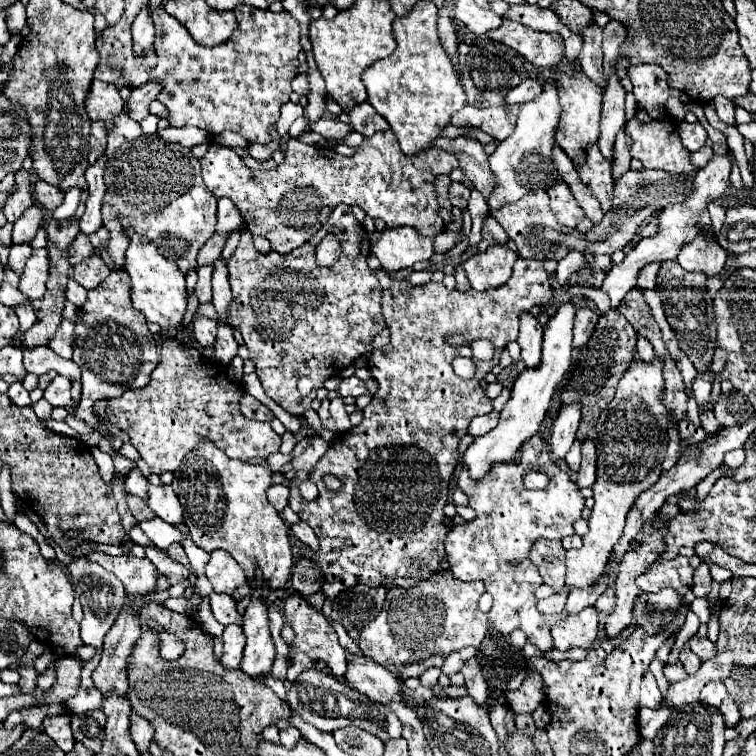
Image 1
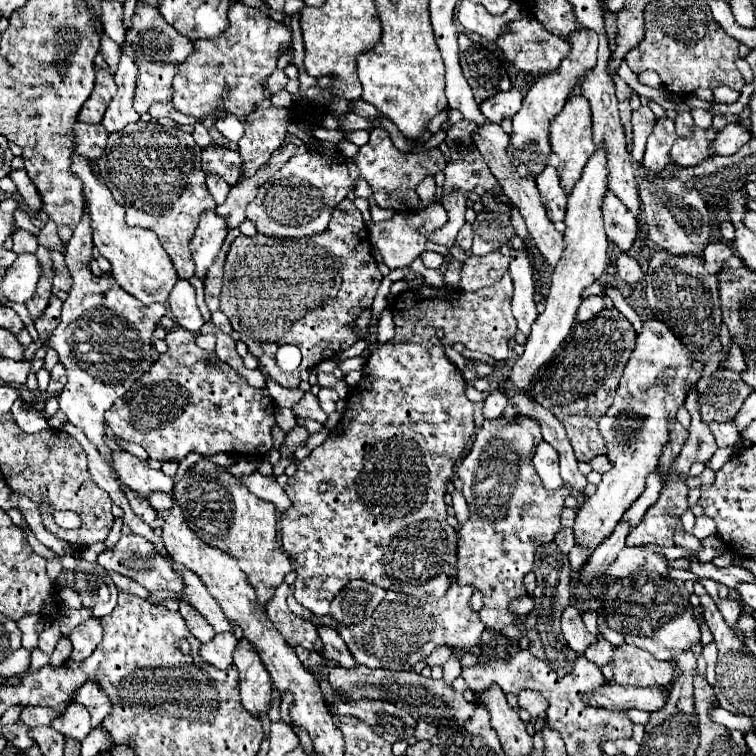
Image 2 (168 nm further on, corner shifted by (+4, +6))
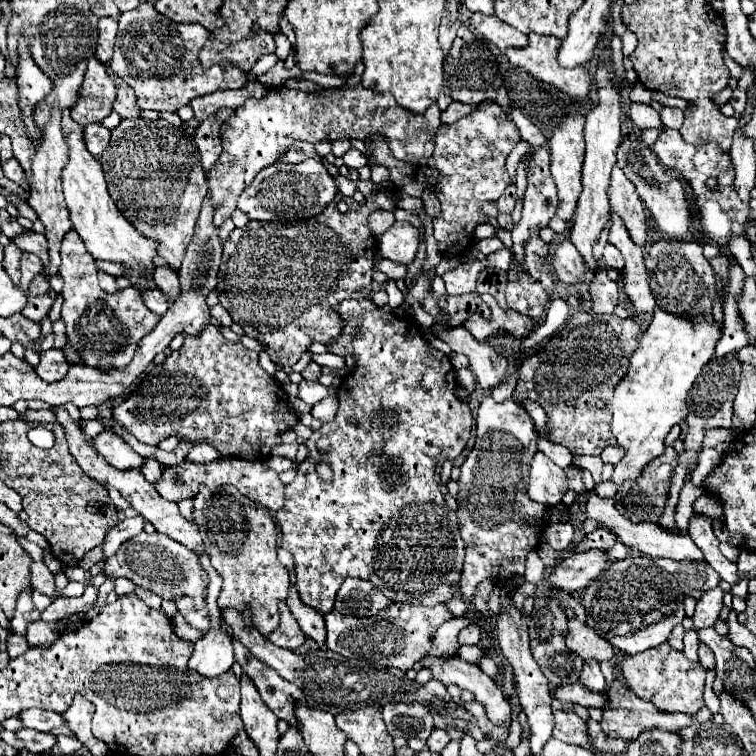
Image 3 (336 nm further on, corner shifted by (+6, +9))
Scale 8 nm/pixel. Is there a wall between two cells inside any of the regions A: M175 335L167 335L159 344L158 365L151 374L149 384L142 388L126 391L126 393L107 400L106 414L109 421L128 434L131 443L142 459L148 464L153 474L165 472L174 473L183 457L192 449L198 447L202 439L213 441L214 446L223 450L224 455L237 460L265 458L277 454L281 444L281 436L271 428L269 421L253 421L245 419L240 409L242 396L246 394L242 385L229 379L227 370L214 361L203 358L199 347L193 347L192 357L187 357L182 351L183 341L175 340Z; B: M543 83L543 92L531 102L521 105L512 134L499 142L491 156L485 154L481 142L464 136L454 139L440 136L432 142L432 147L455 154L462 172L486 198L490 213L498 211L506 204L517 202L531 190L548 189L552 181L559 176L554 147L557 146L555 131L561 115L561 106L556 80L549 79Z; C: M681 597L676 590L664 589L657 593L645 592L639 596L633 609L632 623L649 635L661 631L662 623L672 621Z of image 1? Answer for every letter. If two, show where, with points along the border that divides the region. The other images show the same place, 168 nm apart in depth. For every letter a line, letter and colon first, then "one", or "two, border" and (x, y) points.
A: one
B: two, border (488, 156), (487, 161), (493, 177), (493, 185), (486, 199)
C: one

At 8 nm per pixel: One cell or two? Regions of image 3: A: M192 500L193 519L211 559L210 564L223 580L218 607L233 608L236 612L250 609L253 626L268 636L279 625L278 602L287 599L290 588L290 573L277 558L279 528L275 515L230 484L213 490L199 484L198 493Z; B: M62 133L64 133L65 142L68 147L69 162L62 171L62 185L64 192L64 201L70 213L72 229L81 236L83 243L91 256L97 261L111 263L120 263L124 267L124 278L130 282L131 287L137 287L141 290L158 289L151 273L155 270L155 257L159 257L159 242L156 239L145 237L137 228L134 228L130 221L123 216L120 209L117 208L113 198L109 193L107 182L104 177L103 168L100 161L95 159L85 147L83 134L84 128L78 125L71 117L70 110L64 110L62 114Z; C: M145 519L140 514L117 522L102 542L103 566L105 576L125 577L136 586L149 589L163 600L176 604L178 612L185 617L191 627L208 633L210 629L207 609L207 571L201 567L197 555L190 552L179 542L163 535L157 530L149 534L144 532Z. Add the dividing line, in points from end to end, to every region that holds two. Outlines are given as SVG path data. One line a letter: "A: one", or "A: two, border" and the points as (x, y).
A: one
B: one
C: two, border (143, 532), (139, 532), (125, 540), (113, 554), (103, 561)

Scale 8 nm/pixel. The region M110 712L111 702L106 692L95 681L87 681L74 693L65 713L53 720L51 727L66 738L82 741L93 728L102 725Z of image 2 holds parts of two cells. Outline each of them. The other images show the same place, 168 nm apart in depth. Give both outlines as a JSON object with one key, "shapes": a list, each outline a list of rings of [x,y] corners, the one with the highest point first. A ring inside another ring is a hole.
{"shapes":[[[[87,681],[81,685],[81,688],[74,693],[73,701],[78,702],[90,712],[91,729],[102,725],[104,718],[111,712],[109,697],[95,681]]],[[[72,700],[65,713],[53,720],[51,727],[56,728],[66,738],[78,741],[85,740],[92,730],[90,712]]]]}

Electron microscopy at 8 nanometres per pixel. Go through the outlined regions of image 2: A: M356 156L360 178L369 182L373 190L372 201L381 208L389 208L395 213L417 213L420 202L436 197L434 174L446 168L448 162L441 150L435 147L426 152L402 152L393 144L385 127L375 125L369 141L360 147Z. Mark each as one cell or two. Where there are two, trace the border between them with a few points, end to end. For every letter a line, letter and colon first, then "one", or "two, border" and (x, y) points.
A: two, border (432, 177), (427, 175), (415, 189), (421, 201)

